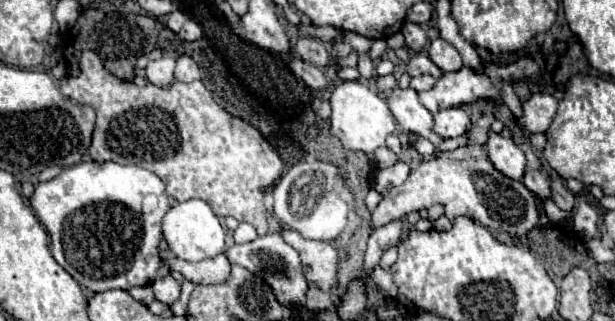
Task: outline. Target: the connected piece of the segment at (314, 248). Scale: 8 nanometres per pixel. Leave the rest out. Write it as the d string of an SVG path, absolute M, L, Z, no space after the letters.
M282 230L280 236L300 254L300 260L304 262L306 280L330 292L336 286L338 250L328 242L306 240L296 230Z

